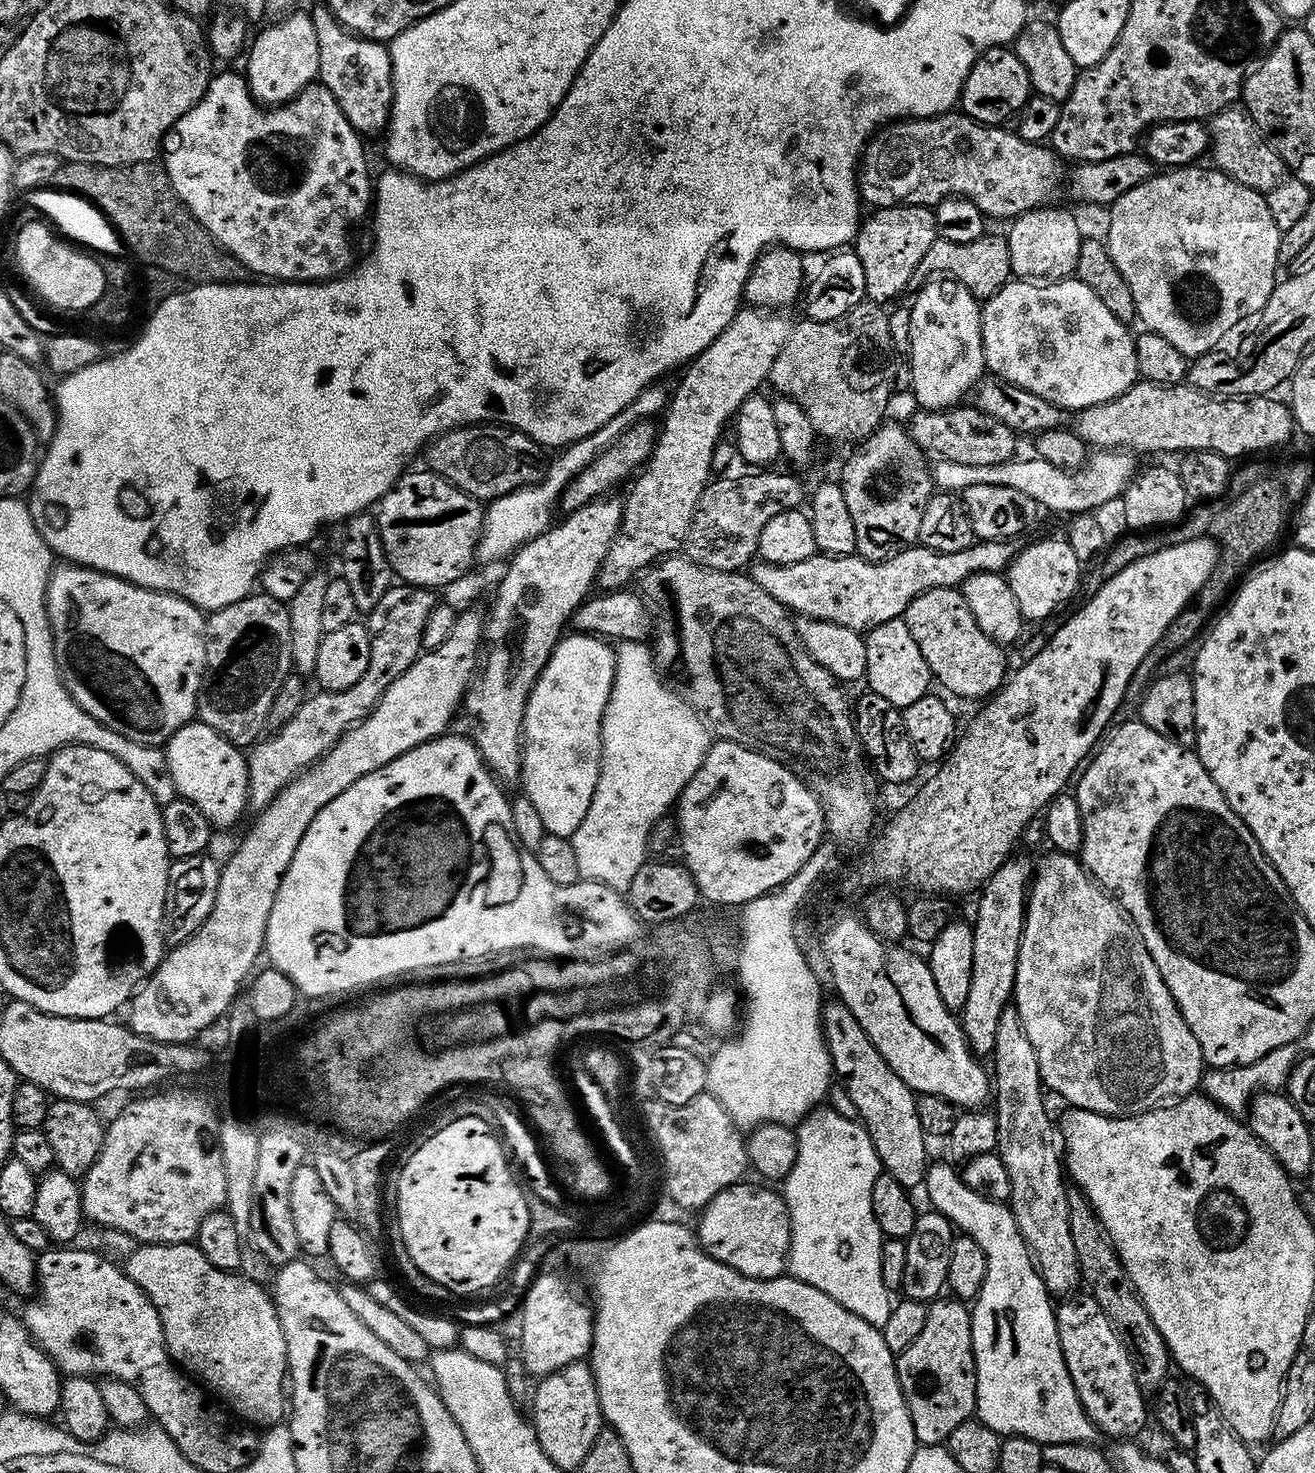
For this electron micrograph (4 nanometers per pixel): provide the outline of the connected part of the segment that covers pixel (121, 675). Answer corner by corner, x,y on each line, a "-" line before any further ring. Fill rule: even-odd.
76,562
61,563
53,571
47,589
48,603
46,607
50,621
50,632
56,635
54,659
68,691
71,692
72,697
81,708
96,718
98,723
105,724
110,730
142,745
167,745
175,732
193,723
194,717
197,715
196,699
200,697
200,687
204,685
204,673
208,666
206,616
201,609
196,608
189,600
184,600
180,596
170,596
167,592
149,592
147,588
138,588
136,585
128,583
127,579
109,576
104,572
96,572
93,568
81,568

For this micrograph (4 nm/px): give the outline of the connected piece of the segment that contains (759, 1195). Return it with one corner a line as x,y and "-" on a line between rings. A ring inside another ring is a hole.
749,1182
735,1184
714,1198
703,1209
698,1239
700,1247
725,1269
733,1268
752,1282
777,1280
785,1275
792,1229
784,1201
779,1195
755,1188

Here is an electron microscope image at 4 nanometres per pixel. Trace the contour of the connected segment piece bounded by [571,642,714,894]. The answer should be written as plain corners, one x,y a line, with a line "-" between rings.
624,642
619,645
616,680
612,684
612,696
604,711
604,729
600,735
604,751
600,754
598,790
594,790
594,802
590,802
590,814
586,814
586,822
578,826
571,841
574,854
578,854
581,877
593,884
605,884
621,894
632,889
634,878
638,878
645,864
649,863
654,826
679,805
686,786
690,786
708,759
708,749
714,743
692,705
671,691
675,692
662,679
653,649
647,643

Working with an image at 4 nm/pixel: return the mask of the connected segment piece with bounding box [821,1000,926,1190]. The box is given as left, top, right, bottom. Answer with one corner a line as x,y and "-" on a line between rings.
833,1000
821,1011
824,1038
833,1060
835,1073
846,1080
844,1086
851,1098
853,1109
864,1119
866,1135
876,1149
881,1165
899,1178
909,1190
920,1188
925,1179
924,1142
925,1123
917,1093
881,1056
872,1039
841,1000

